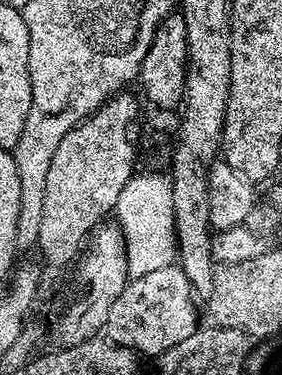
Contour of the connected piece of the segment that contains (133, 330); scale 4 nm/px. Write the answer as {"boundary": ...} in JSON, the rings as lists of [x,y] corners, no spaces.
{"boundary":[[[178,263],[157,267],[147,275],[130,278],[121,295],[113,299],[105,326],[106,336],[114,344],[123,345],[126,349],[158,355],[165,349],[188,341],[195,333],[195,304],[197,301],[189,279]]]}

